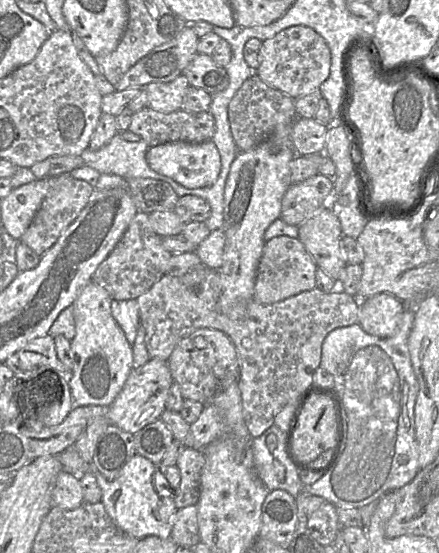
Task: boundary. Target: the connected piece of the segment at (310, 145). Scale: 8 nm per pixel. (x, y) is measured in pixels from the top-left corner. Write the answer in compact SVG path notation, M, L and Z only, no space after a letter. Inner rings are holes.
M297 117L291 126L291 142L297 155L322 154L325 151L328 127L314 118Z

